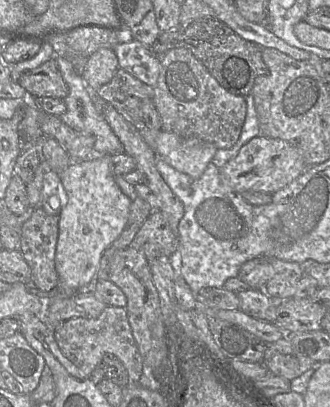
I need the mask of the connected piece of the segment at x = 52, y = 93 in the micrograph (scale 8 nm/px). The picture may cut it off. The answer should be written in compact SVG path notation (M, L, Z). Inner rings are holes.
M54 57L37 68L25 71L16 82L26 90L28 98L65 99L68 95L67 84Z

